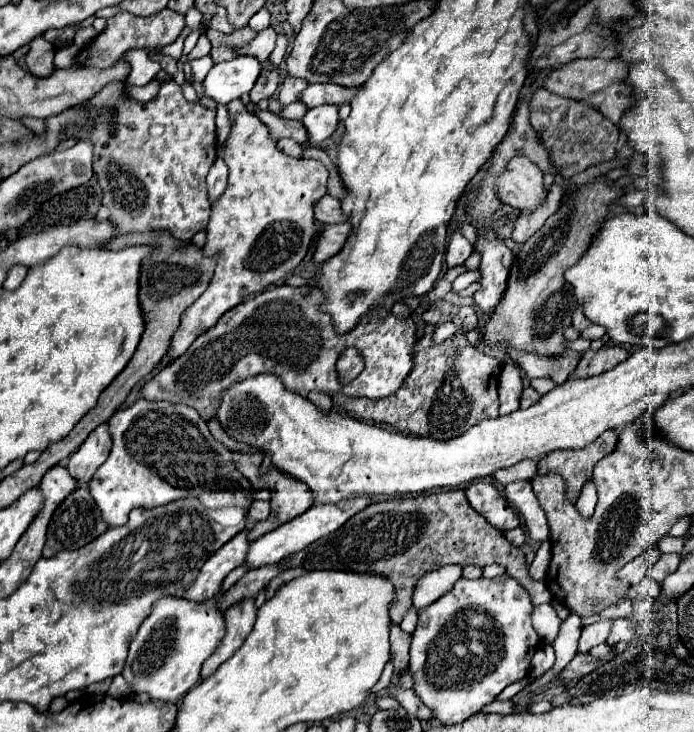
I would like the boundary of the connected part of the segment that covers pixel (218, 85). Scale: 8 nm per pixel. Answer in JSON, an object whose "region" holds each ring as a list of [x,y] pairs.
{"region":[[[238,56],[228,62],[214,64],[204,80],[204,94],[220,104],[248,94],[260,76],[260,62],[254,56]]]}

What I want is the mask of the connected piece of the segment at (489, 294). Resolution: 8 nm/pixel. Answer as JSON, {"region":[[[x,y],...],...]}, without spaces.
{"region":[[[492,234],[478,236],[476,250],[482,254],[482,264],[480,264],[482,286],[474,294],[474,302],[484,314],[490,316],[494,308],[500,304],[502,294],[506,290],[506,280],[514,254],[502,244],[502,238],[496,238]]]}

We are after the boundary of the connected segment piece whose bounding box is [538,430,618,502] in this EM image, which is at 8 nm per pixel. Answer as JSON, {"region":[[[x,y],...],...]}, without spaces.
{"region":[[[614,430],[604,432],[596,442],[584,446],[582,450],[560,450],[546,454],[538,460],[538,472],[544,474],[560,474],[566,484],[566,498],[570,502],[576,502],[580,496],[580,490],[584,482],[588,482],[592,476],[592,468],[598,460],[612,454],[616,450],[618,434]]]}

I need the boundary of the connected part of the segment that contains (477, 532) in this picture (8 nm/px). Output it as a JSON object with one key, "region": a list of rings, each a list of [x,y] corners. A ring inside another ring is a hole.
{"region":[[[448,490],[428,496],[414,498],[388,498],[384,502],[376,502],[354,514],[342,528],[334,534],[320,538],[312,546],[280,560],[270,570],[260,567],[246,572],[224,596],[220,596],[220,610],[228,610],[232,604],[244,600],[248,594],[256,596],[274,576],[282,570],[302,566],[306,570],[344,570],[344,572],[360,572],[360,574],[378,574],[390,578],[396,590],[396,598],[390,606],[390,620],[400,624],[406,610],[412,606],[412,590],[414,584],[428,572],[438,570],[446,564],[502,564],[506,572],[526,586],[532,604],[538,606],[542,602],[552,602],[552,594],[544,586],[544,582],[532,582],[528,576],[528,566],[524,562],[524,554],[518,546],[510,544],[500,530],[490,526],[472,506],[466,502],[464,490]],[[386,516],[398,518],[398,522],[386,522]]]}

